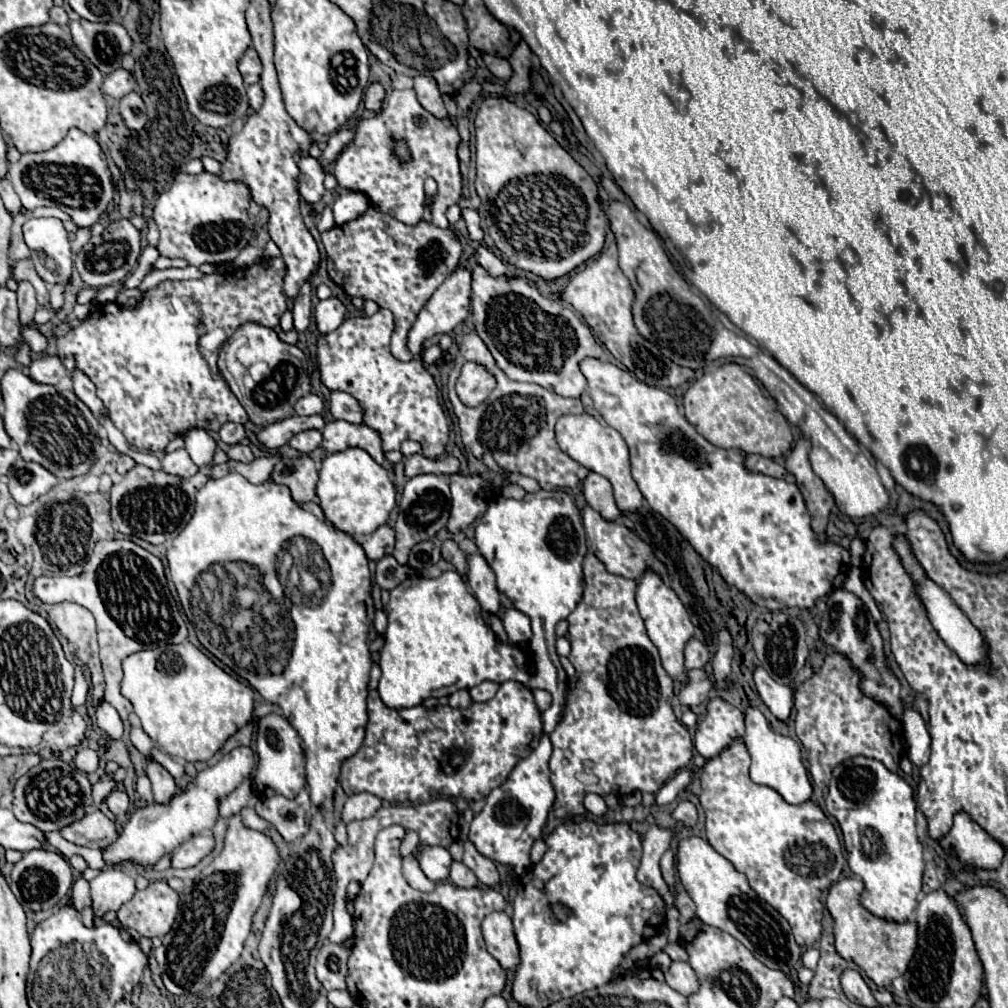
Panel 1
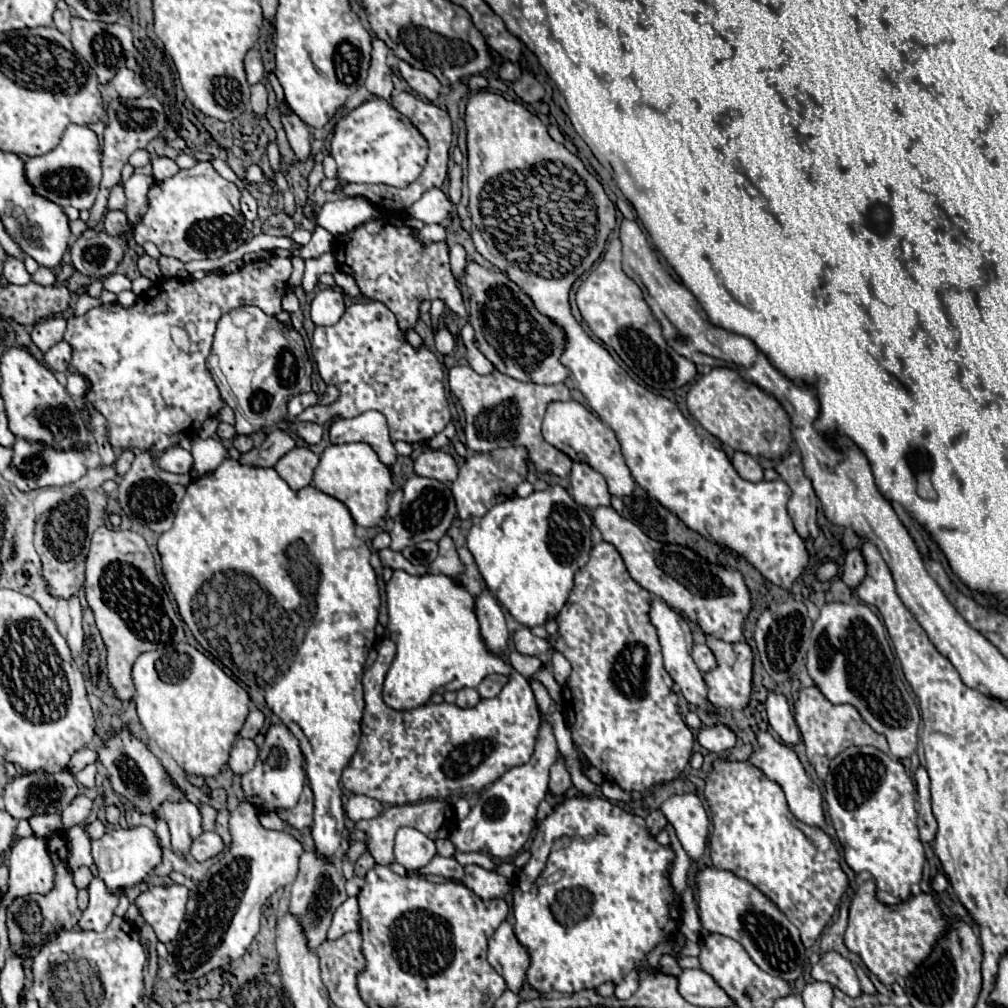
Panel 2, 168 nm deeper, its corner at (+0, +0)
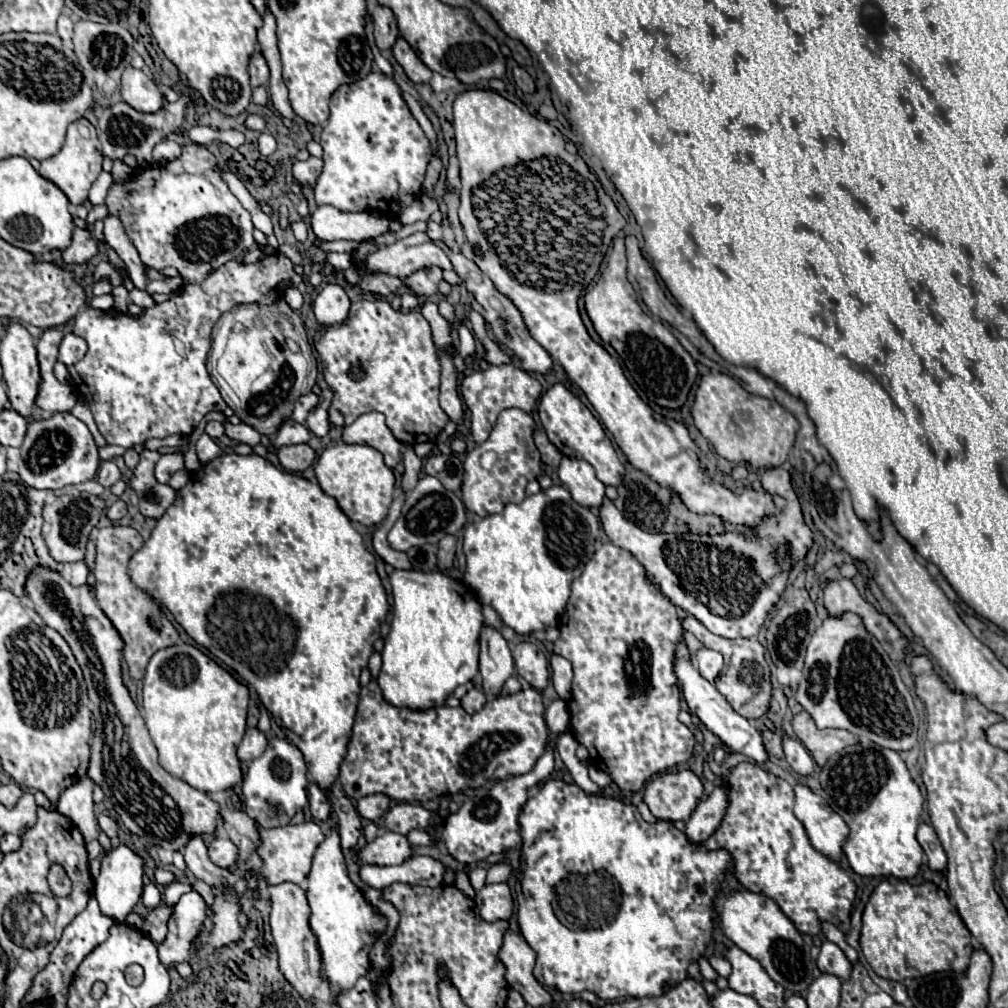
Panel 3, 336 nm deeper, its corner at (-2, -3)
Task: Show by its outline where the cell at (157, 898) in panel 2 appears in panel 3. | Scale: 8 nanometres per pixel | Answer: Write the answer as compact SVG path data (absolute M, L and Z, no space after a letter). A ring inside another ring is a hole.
M198 892L182 894L174 904L174 914L168 920L168 936L164 944L158 944L160 960L166 968L188 960L192 940L206 920L206 902Z

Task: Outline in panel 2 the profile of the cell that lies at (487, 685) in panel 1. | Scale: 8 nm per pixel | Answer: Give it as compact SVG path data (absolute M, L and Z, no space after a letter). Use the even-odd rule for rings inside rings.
M488 675L482 679L482 683L476 687L476 691L482 697L496 697L506 683L508 683L508 675Z

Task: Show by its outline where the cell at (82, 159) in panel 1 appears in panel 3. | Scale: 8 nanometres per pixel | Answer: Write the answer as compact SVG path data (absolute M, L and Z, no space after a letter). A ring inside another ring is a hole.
M86 118L72 122L68 126L68 134L66 134L66 142L64 142L62 150L58 154L42 160L38 174L42 178L50 180L52 184L56 184L66 194L70 204L74 204L74 206L86 204L88 202L88 190L102 172L102 160L104 158L102 158L102 152L98 146L100 146L100 142L96 136L96 128Z

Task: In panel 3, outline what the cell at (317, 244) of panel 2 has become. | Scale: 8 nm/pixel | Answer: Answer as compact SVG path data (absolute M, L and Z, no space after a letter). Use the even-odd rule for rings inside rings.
M328 254L326 264L334 266L336 270L344 270L344 268L352 266L352 258L350 258L350 254Z

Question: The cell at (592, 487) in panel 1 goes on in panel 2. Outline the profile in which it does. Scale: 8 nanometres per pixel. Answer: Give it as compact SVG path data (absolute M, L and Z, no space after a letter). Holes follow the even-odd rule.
M572 463L570 483L572 483L572 495L576 503L590 509L600 505L610 505L610 491L606 487L606 481L590 465Z

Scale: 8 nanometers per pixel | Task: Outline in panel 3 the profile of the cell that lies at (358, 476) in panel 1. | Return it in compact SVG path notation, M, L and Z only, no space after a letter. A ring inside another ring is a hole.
M338 442L320 454L314 464L314 472L320 488L328 496L336 498L350 520L356 520L364 526L376 526L386 518L388 506L394 498L394 474L384 464L382 454L372 446Z

